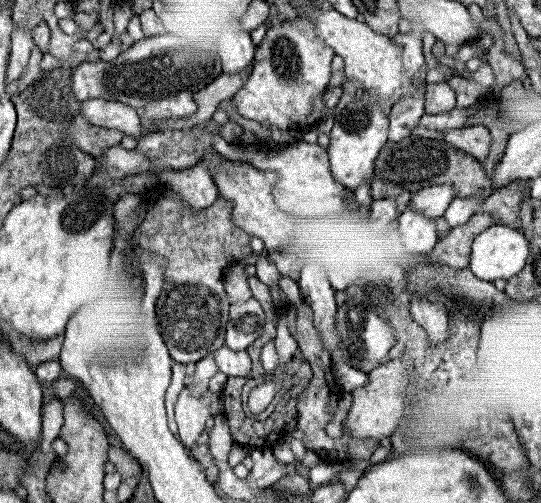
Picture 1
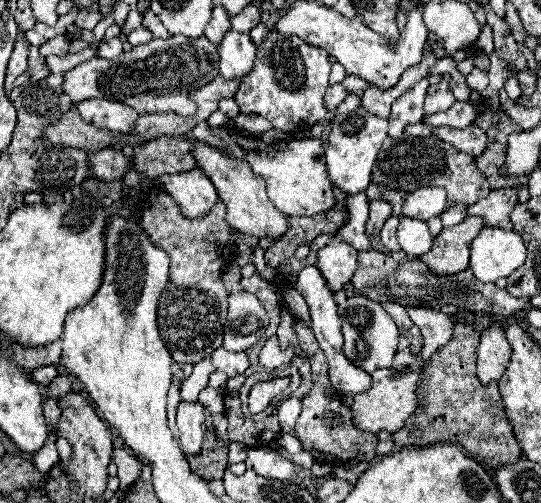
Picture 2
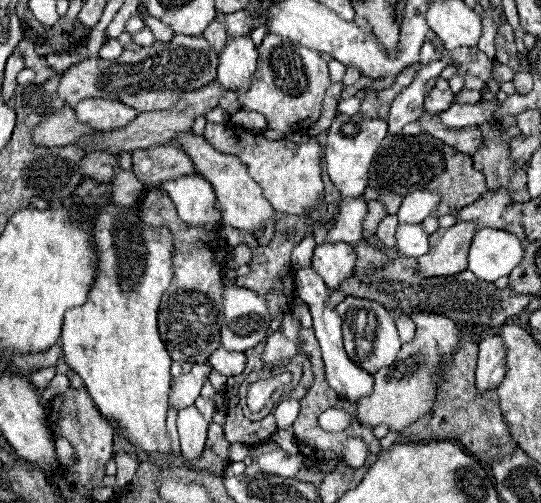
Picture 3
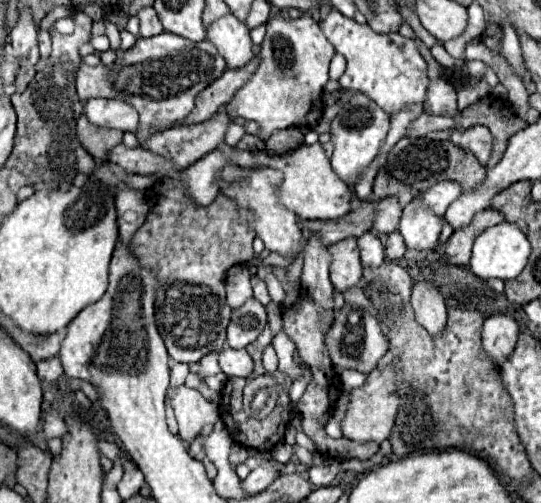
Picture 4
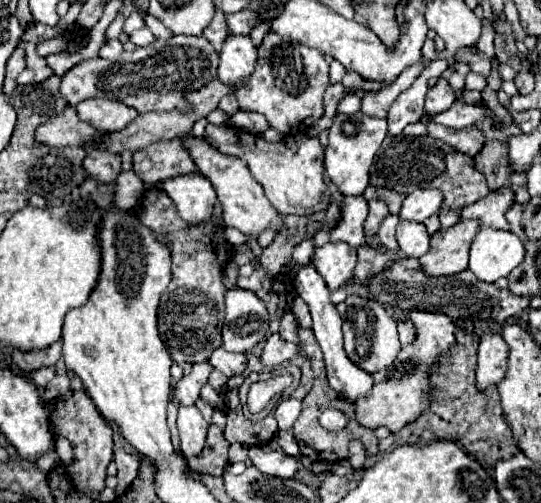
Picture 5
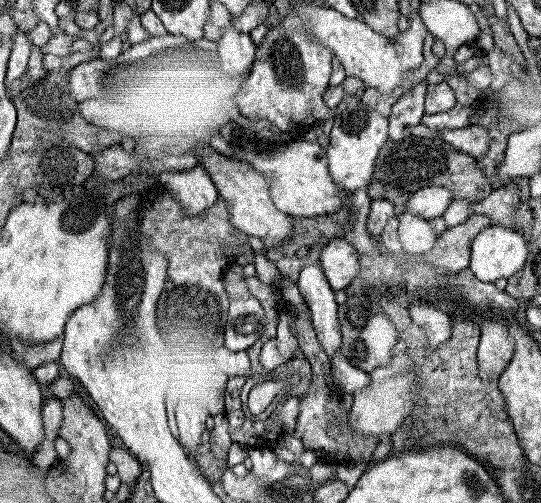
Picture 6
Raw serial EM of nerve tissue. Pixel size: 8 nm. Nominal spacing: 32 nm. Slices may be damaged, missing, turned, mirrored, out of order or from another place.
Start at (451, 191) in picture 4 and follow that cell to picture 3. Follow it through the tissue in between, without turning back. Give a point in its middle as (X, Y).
(418, 206)

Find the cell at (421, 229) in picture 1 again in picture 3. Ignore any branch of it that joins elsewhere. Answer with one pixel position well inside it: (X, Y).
(412, 242)

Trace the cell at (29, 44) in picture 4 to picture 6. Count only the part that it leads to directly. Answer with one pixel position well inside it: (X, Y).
(22, 45)

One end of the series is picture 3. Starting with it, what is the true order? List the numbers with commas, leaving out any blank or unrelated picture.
3, 5, 2, 6, 1, 4

